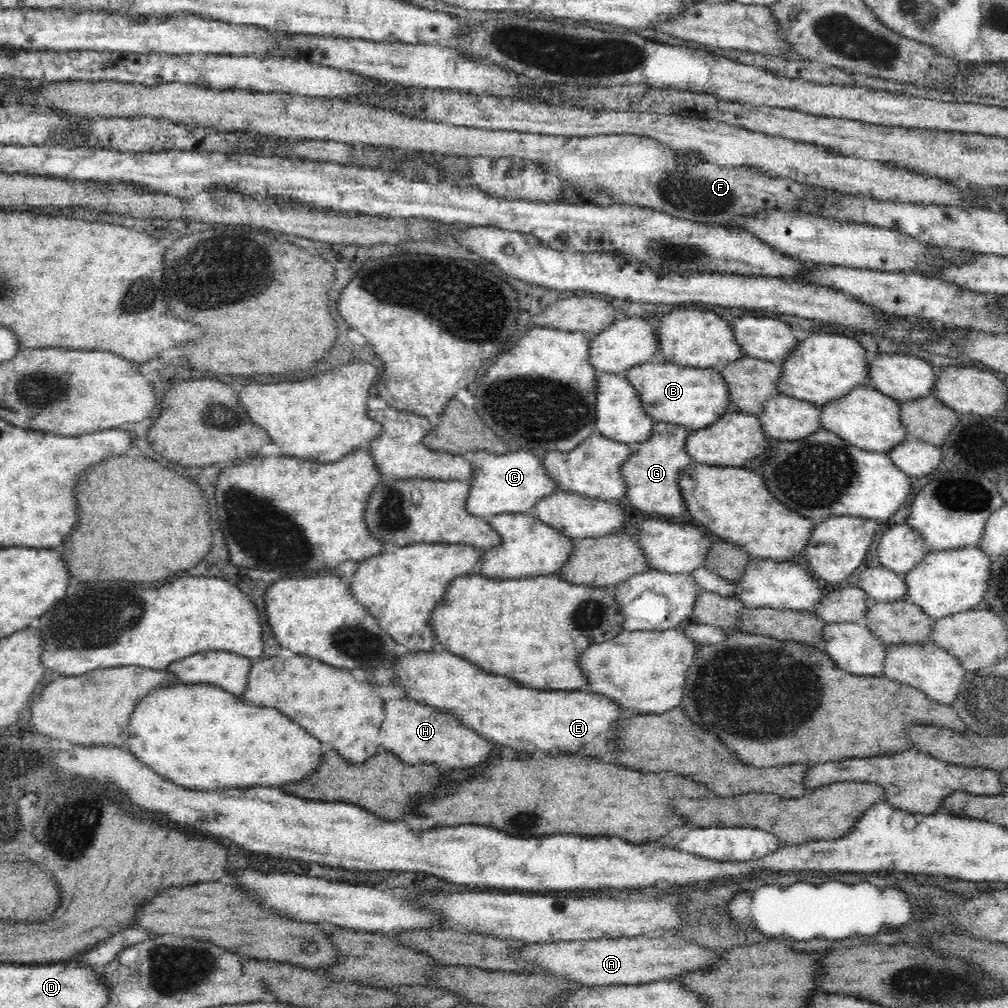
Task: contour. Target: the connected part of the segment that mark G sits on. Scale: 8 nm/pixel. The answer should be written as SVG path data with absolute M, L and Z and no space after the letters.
M656 422L652 426L652 434L645 442L634 445L632 454L620 464L620 476L624 479L625 486L624 498L628 498L634 508L656 517L676 517L686 511L677 478L680 470L692 464L685 452L688 433L685 426Z

